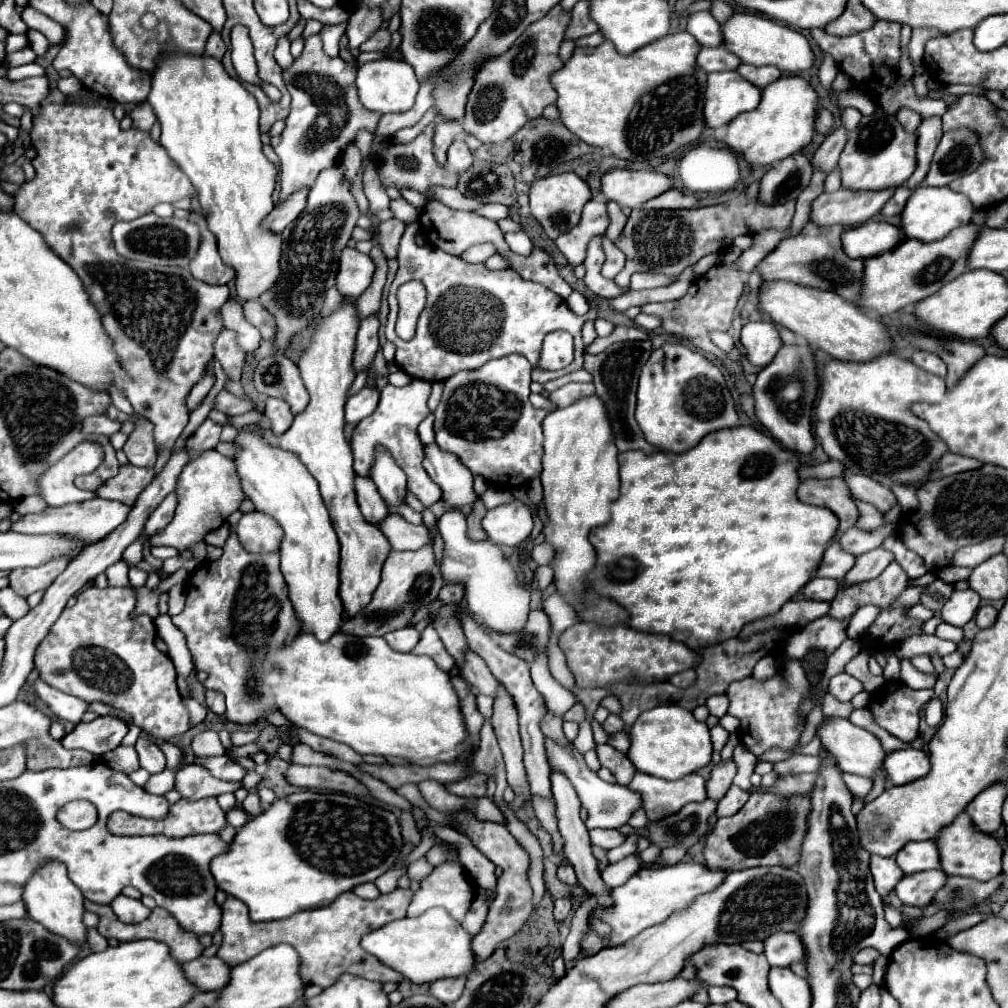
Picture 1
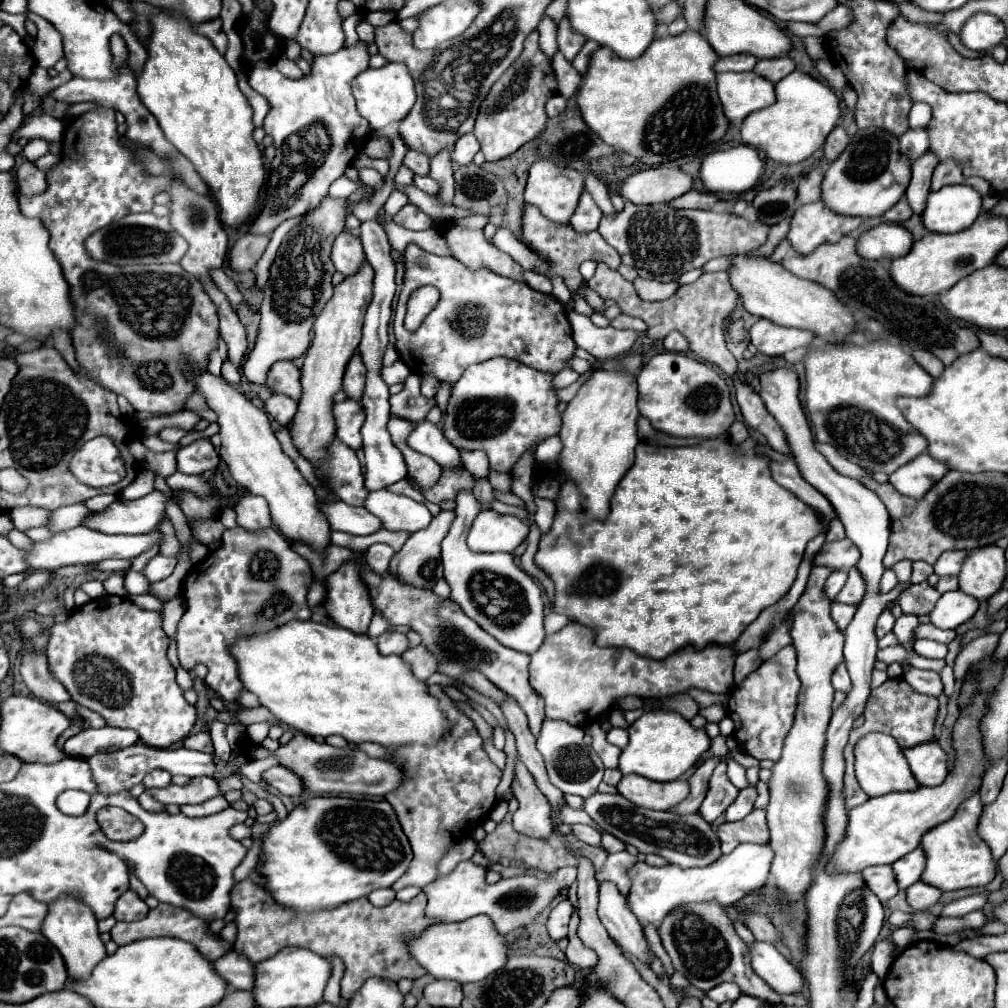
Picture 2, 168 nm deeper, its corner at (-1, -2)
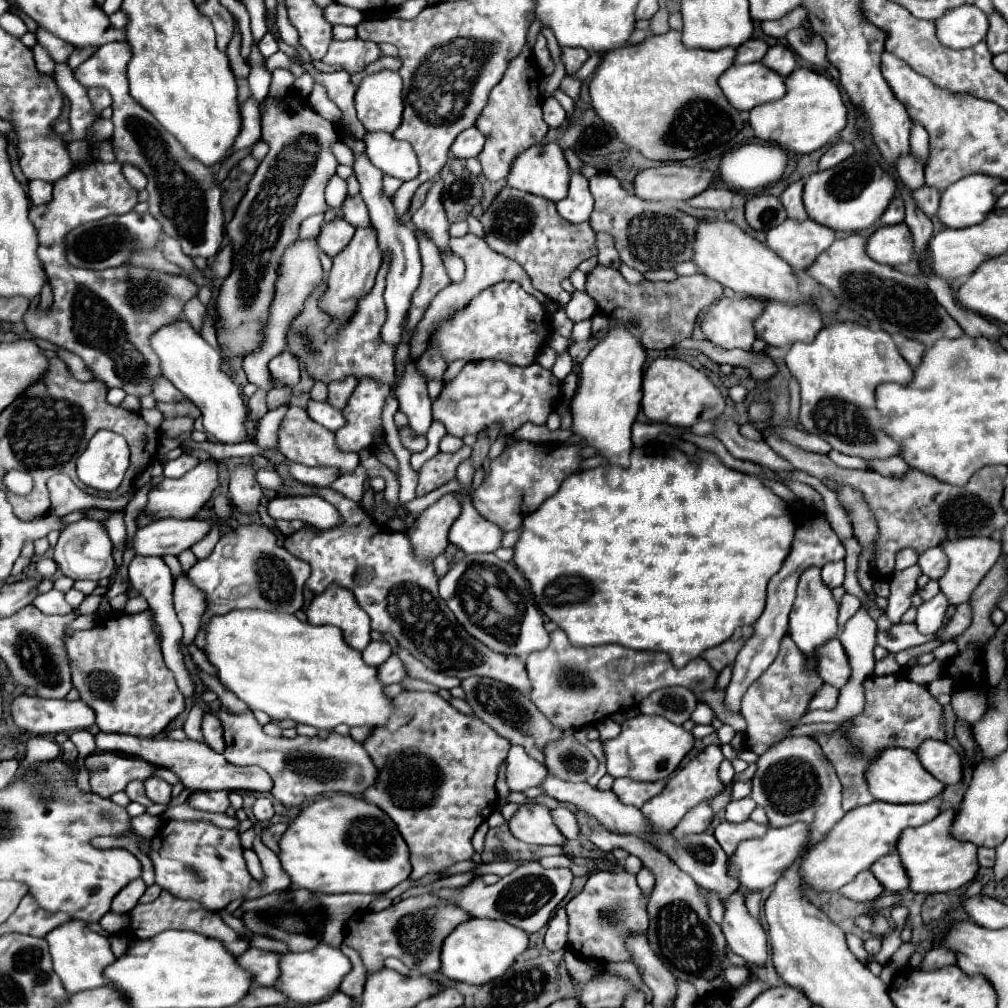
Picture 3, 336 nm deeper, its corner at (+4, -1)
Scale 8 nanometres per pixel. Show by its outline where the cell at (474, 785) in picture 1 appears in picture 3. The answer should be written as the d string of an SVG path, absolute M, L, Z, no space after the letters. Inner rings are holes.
M405 690L395 698L395 702L407 706L413 712L413 720L395 732L371 730L371 736L363 742L365 750L379 770L375 786L371 786L371 790L365 790L363 798L367 802L375 802L397 824L403 840L411 850L413 872L409 878L417 880L427 872L443 872L457 862L471 860L471 856L475 854L471 838L479 824L483 824L495 812L499 798L495 790L497 766L507 758L511 744L495 734L495 730L491 730L479 718L465 716L455 710L439 694Z

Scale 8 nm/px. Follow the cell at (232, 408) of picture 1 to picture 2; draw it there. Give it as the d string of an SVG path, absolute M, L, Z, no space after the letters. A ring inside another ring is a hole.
M194 391L194 393L186 399L184 409L188 409L188 411L196 413L198 417L202 417L202 415L208 411L208 407L206 407L206 403L204 403L204 397L202 397L198 391Z

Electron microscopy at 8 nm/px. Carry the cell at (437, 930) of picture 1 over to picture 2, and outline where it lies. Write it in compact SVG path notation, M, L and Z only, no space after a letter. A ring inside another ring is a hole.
M486 915L470 917L460 923L440 923L428 927L418 939L410 943L412 957L428 969L436 979L452 979L458 983L474 983L500 971L508 961L508 939L500 935Z

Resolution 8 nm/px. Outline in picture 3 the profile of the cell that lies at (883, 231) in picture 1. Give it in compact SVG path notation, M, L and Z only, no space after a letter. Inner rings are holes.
M905 224L883 226L869 236L865 250L875 262L899 266L913 258L913 238Z

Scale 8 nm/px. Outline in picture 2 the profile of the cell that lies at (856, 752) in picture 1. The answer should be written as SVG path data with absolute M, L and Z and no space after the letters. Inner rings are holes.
M870 733L862 737L856 743L854 749L856 755L856 777L860 787L870 795L870 797L880 797L892 791L916 791L920 785L916 783L916 777L912 775L908 761L904 759L902 749L898 747L896 739L882 735L882 733Z

